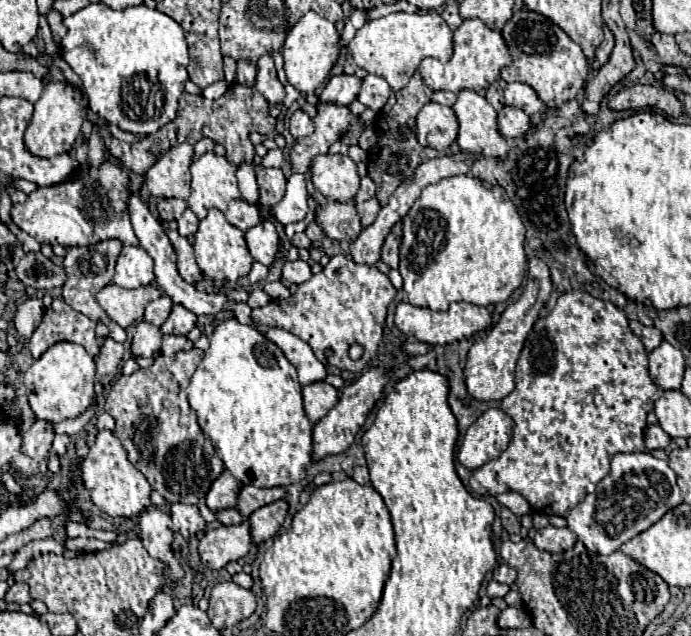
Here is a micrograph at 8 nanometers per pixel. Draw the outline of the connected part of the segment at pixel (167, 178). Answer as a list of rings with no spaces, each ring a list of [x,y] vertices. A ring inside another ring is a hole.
[[[182,143],[166,151],[166,155],[162,155],[146,171],[146,185],[150,193],[158,199],[164,197],[188,199],[192,155],[194,155],[194,147],[190,143]]]

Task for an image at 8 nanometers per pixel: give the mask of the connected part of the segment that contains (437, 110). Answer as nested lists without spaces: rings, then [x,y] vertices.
[[[430,101],[418,113],[416,131],[418,131],[418,141],[424,147],[444,151],[458,137],[458,119],[452,107]]]

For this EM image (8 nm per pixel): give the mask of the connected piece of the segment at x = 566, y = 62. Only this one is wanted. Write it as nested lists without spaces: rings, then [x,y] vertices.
[[[522,9],[512,15],[512,19],[502,27],[502,37],[512,55],[512,65],[502,69],[502,79],[506,83],[522,81],[530,85],[540,101],[550,109],[558,109],[562,103],[576,99],[584,89],[588,79],[588,59],[582,53],[580,45],[574,43],[556,23],[548,17]]]

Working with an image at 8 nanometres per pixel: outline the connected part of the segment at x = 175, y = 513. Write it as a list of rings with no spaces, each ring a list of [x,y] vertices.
[[[174,503],[170,509],[174,529],[180,531],[184,539],[190,539],[194,535],[200,535],[206,529],[206,521],[202,519],[200,511],[196,505],[184,505],[184,503]]]

